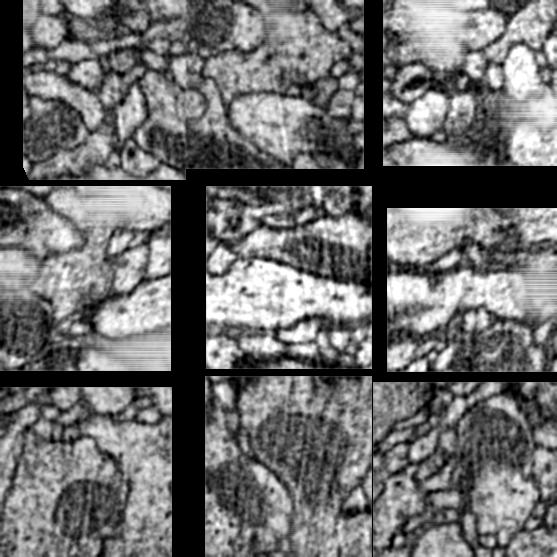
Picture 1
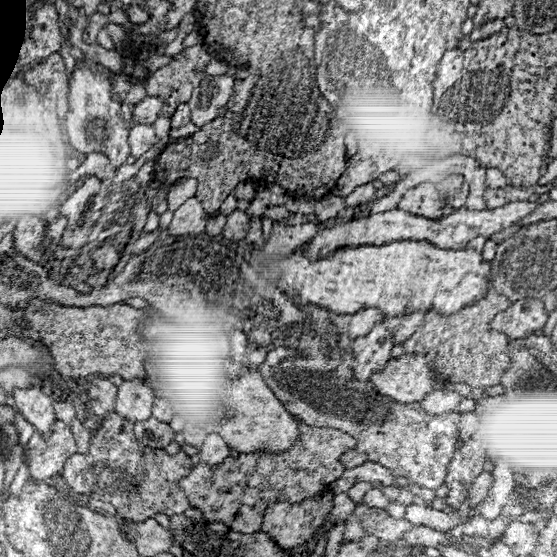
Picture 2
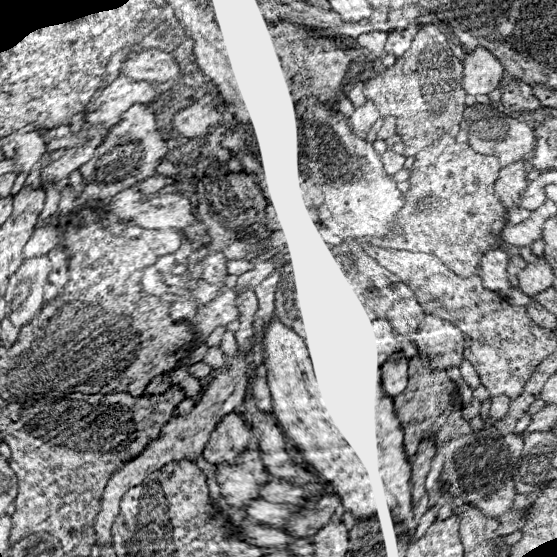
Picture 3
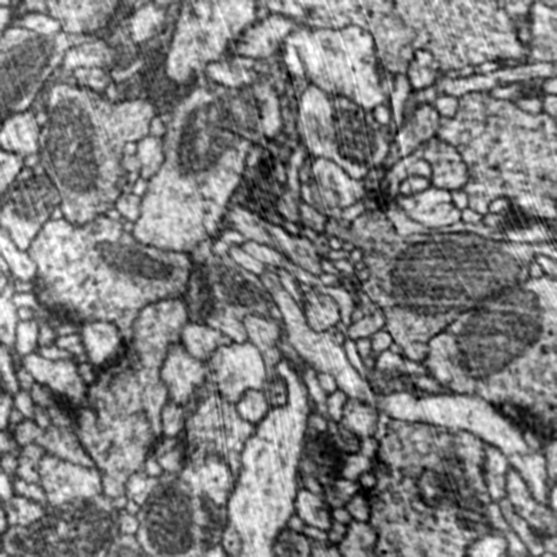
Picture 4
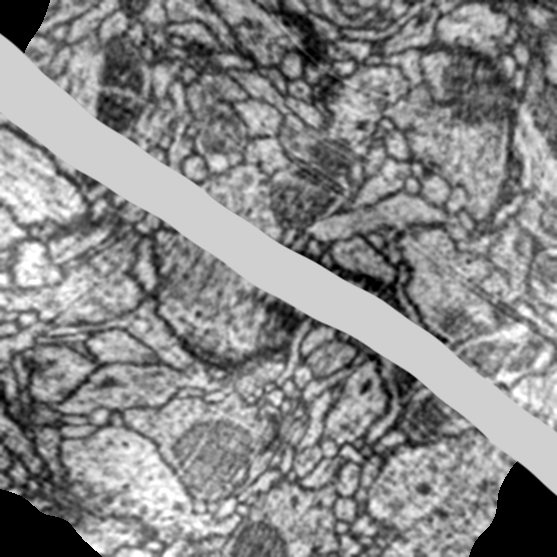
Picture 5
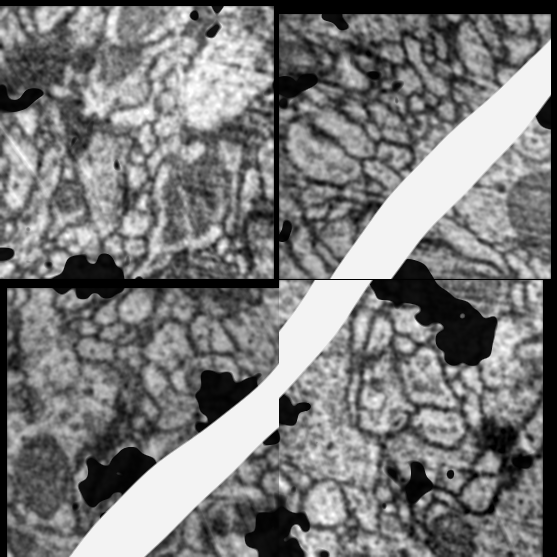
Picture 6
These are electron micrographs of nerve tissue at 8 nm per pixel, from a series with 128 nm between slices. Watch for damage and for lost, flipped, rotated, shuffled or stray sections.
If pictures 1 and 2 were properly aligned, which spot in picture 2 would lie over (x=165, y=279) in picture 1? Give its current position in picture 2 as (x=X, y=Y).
(x=376, y=299)

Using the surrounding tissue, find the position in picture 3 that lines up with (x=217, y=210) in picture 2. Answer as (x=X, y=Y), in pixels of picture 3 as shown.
(x=176, y=243)

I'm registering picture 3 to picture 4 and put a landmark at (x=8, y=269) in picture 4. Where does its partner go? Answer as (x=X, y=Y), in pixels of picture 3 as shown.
(x=523, y=174)

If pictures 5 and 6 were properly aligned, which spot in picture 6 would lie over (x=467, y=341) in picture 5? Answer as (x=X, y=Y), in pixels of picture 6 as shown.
(x=260, y=47)

